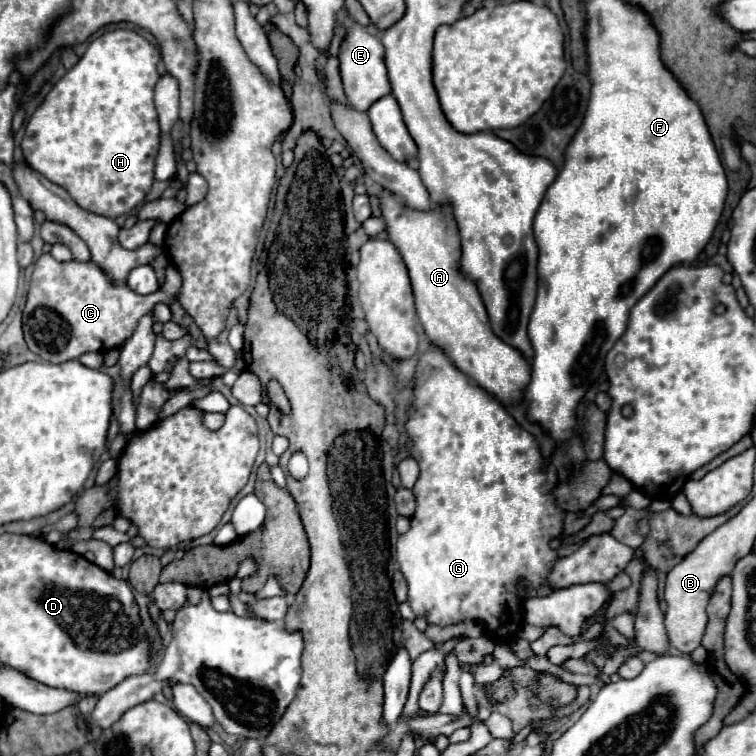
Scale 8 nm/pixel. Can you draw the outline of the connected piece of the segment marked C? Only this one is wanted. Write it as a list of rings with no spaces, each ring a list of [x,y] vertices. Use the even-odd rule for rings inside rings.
[[[42,254],[34,264],[34,274],[30,280],[28,300],[22,312],[22,328],[24,328],[24,340],[30,348],[30,352],[38,354],[44,362],[60,364],[68,360],[76,360],[86,352],[106,352],[110,348],[122,348],[122,344],[134,334],[138,320],[150,310],[162,302],[170,304],[174,298],[178,298],[182,288],[182,276],[176,266],[168,266],[166,272],[166,284],[158,288],[156,292],[142,296],[132,292],[128,286],[116,286],[110,276],[96,264],[96,262],[58,262],[50,254]]]

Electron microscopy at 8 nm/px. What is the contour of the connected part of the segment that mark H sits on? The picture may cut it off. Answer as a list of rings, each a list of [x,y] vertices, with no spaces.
[[[112,30],[96,38],[26,124],[20,146],[28,166],[62,186],[88,212],[116,218],[138,206],[154,182],[154,160],[160,146],[158,112],[154,108],[154,86],[160,80],[158,62],[158,48],[132,30]]]

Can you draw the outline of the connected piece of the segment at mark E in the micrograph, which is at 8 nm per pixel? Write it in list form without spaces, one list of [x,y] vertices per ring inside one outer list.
[[[340,10],[338,12],[338,26],[346,32],[340,44],[340,52],[338,52],[338,60],[340,60],[340,76],[342,76],[342,84],[344,84],[344,92],[348,102],[356,108],[356,110],[368,110],[378,98],[390,94],[390,82],[386,76],[386,64],[384,64],[384,46],[380,44],[380,40],[372,34],[368,34],[368,30],[360,24],[356,24],[356,20],[352,20],[348,16],[348,12]]]

